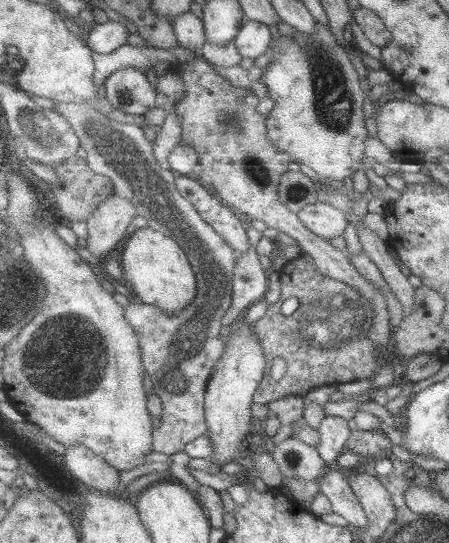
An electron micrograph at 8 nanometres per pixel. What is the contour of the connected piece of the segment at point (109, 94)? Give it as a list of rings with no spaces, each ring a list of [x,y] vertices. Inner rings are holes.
[[[125,66],[105,82],[106,97],[119,112],[149,116],[157,106],[157,94],[144,70]]]

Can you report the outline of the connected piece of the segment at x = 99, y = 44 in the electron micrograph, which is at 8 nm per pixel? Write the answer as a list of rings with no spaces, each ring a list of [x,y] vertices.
[[[107,21],[96,24],[90,32],[87,33],[87,43],[94,50],[95,55],[111,54],[117,48],[127,44],[129,32],[119,21]]]

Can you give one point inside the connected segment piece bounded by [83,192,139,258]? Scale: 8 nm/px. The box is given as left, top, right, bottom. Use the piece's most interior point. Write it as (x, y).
(108, 225)

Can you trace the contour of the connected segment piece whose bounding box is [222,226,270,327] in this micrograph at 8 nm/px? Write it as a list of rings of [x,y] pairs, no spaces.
[[[249,226],[249,236],[251,236],[251,249],[238,257],[232,308],[223,318],[223,326],[233,327],[238,320],[243,318],[249,307],[264,299],[269,290],[270,270],[263,268],[261,258],[257,254],[257,246],[259,246],[263,231]]]

